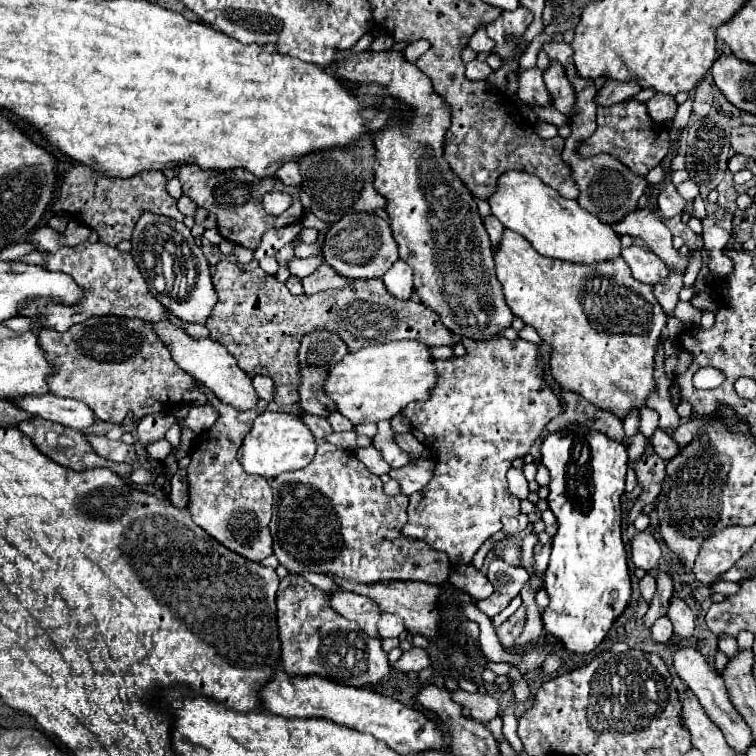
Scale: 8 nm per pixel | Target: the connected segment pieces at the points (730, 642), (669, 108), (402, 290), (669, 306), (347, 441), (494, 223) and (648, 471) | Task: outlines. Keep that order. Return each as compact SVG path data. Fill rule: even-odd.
M721 635L718 638L718 647L729 659L733 657L739 649L737 640L727 635Z
M656 93L652 99L646 101L646 111L656 123L666 123L666 125L672 123L676 109L678 105L674 97L662 97L662 93Z
M398 259L392 269L382 277L386 289L390 291L390 295L398 297L398 299L412 299L412 269L402 261Z
M670 269L670 275L666 277L666 281L654 285L654 297L658 299L658 303L662 305L666 315L670 315L674 305L678 303L680 289L682 289L682 273L676 269Z
M353 430L340 433L333 432L325 438L325 441L348 451L356 451L358 448L357 434Z
M488 215L488 217L484 219L484 227L486 227L486 231L488 231L490 239L492 239L492 245L496 247L498 239L500 239L500 235L502 235L502 231L504 231L504 225L502 225L494 215Z
M644 453L636 463L630 463L630 467L636 471L638 485L642 485L642 493L638 497L638 503L652 503L660 495L660 485L664 481L666 461L658 455Z

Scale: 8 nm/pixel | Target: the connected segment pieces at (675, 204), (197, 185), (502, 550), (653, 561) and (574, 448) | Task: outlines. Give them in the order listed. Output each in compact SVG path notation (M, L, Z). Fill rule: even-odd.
M668 183L658 195L658 207L662 211L662 217L666 217L666 219L682 213L684 205L686 205L686 201L678 195L678 191L676 191L676 187L672 183Z
M180 165L178 167L178 179L182 183L182 193L190 197L198 207L208 209L216 215L216 227L220 235L236 245L256 249L260 245L262 235L272 227L284 227L298 219L302 219L302 203L300 203L300 189L298 187L286 187L276 177L264 177L258 179L246 169L230 169L230 171L214 171L214 169L200 169L198 165ZM284 189L284 193L290 193L294 203L278 217L266 215L262 209L262 197L264 193Z
M504 539L504 541L496 541L494 543L494 549L498 551L498 555L508 563L508 565L514 565L514 567L524 567L520 557L522 557L522 549L516 541L512 539Z
M636 533L630 539L632 563L644 571L656 571L660 559L660 545L650 533Z
M570 425L562 433L550 433L542 443L542 463L550 471L548 505L558 519L558 533L554 535L552 559L544 577L548 593L548 607L542 611L544 631L550 639L560 641L568 653L590 653L608 635L614 621L630 603L632 587L626 563L626 549L620 535L620 497L624 495L624 477L628 469L628 453L622 443L612 441L594 429L578 429Z

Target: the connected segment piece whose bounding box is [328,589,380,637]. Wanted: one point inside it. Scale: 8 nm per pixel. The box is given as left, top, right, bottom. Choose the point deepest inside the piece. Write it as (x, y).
(352, 606)

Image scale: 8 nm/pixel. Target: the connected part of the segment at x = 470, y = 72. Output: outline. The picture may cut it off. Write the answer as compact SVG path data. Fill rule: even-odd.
M474 59L466 65L466 79L470 79L470 81L486 81L490 73L492 73L492 69L488 67L486 61Z

